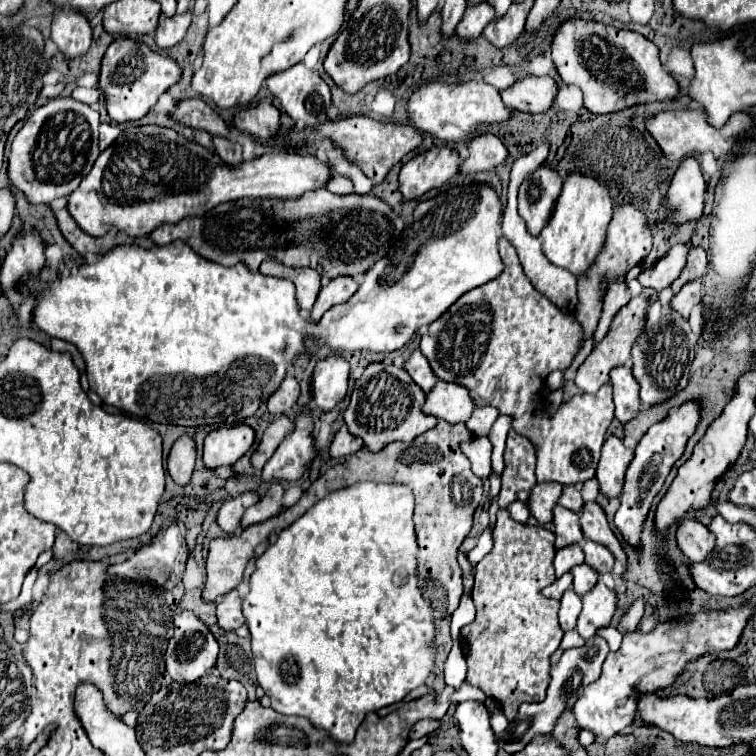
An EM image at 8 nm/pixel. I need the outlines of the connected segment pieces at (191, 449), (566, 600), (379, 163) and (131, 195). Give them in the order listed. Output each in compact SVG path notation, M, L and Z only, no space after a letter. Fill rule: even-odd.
M181 437L171 447L171 453L167 457L167 469L169 475L177 485L187 485L191 481L193 469L197 459L197 447L191 437Z
M569 589L563 599L561 599L561 609L559 609L559 625L563 631L571 631L577 625L577 617L581 613L581 597Z
M349 117L341 121L327 121L327 125L319 129L319 133L323 133L323 137L331 137L337 145L341 145L349 161L353 161L373 183L381 183L387 177L387 173L393 169L393 165L399 163L407 153L415 151L425 139L425 135L409 123L403 123L403 125L383 123L369 117Z
M129 125L125 133L107 147L95 161L93 169L87 177L83 177L81 185L69 195L67 211L75 219L75 223L89 233L91 237L103 237L109 229L117 229L129 237L145 237L151 229L163 223L179 223L185 217L203 215L207 209L213 209L219 203L235 201L243 197L259 197L259 199L297 199L307 191L315 191L325 187L333 177L327 161L319 159L313 153L301 155L297 151L281 149L277 153L265 153L253 161L245 161L237 167L227 167L217 153L203 149L197 143L183 139L175 129L159 127L159 125ZM109 169L109 191L105 189L105 173Z

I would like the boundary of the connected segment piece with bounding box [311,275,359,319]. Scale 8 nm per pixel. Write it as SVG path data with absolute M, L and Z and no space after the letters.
M341 275L331 279L321 291L315 301L315 307L311 309L311 319L319 319L327 309L331 309L337 303L345 303L355 291L359 289L359 283L351 275Z

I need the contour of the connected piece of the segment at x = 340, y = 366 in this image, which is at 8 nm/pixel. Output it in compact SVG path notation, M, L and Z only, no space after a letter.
M331 355L323 361L317 361L311 381L313 401L321 411L331 411L347 395L349 383L349 363L343 357Z

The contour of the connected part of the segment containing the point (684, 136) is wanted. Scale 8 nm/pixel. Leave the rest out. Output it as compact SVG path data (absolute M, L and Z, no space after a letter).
M665 111L647 121L647 131L657 139L669 161L683 161L685 157L693 157L697 153L707 151L711 151L717 159L725 159L733 153L737 137L755 131L755 123L751 113L735 113L735 117L731 117L731 121L725 127L715 129L707 121L707 115L703 111Z

